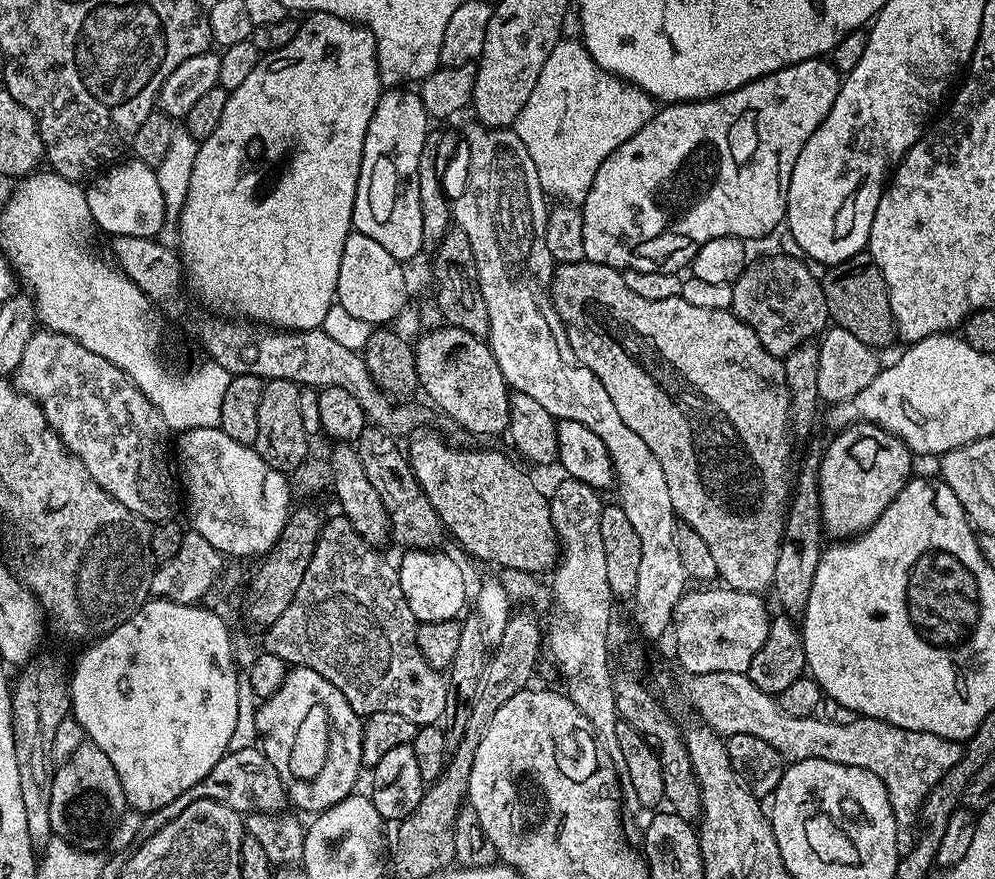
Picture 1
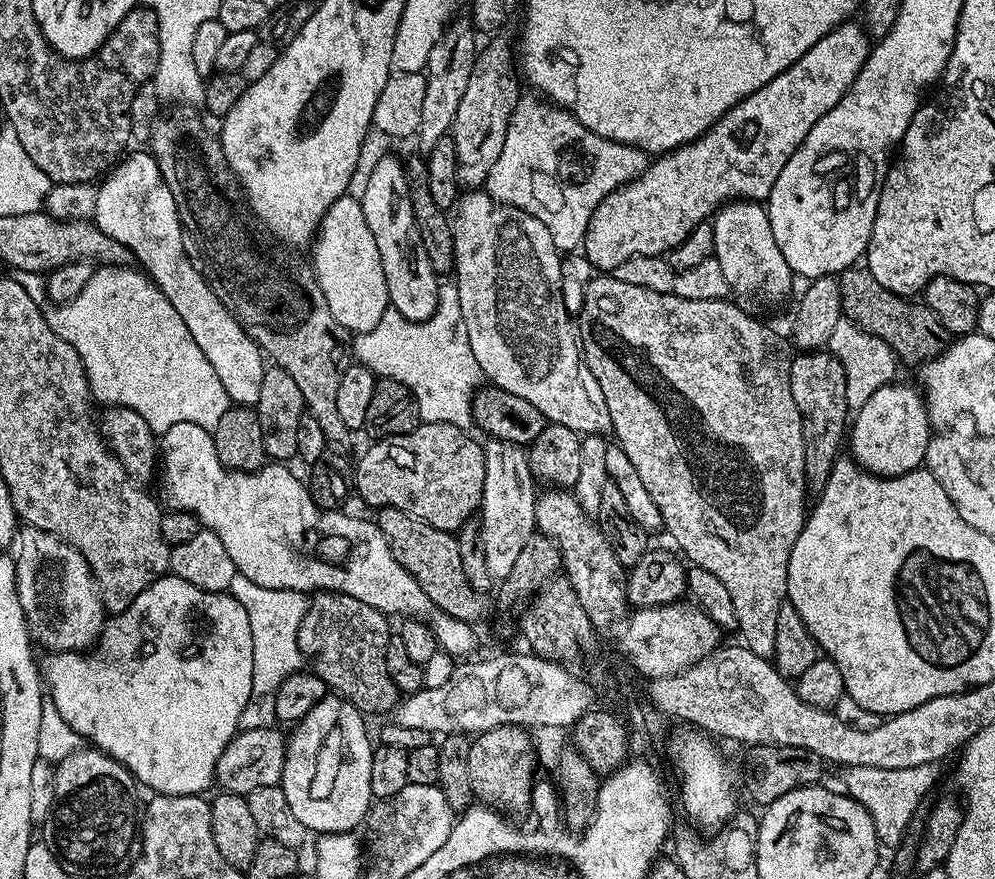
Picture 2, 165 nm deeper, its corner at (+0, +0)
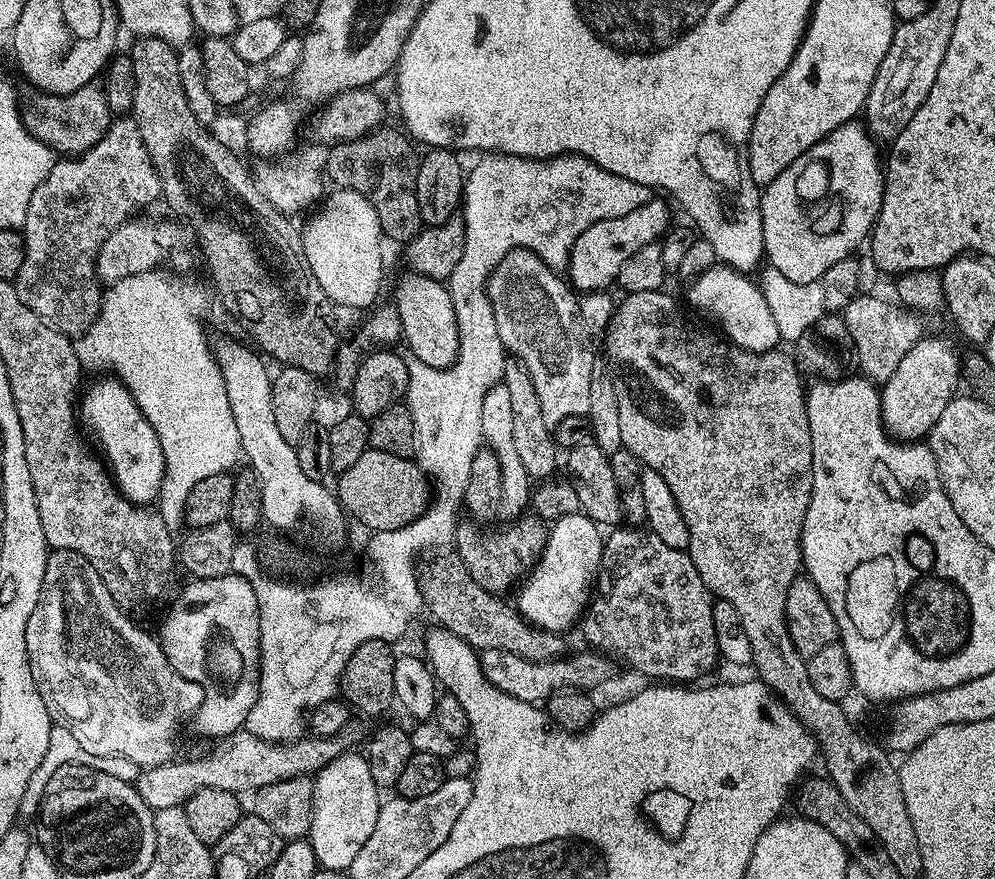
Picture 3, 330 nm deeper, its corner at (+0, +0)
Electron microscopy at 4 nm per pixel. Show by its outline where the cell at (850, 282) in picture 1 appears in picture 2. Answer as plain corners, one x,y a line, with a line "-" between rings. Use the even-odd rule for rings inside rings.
853,266
841,273
838,279
842,294
843,317
855,322
862,330
874,334
874,338
882,338
882,342
886,342
886,346
890,346
890,350
894,350
903,363
905,360
908,364
919,366
925,360
932,360
938,354
942,354
948,347
950,343
948,331
942,326
942,322
938,322
938,318
934,318
934,314
930,314
930,310
923,302
886,290
886,286
882,286
882,282
878,282
878,278
874,278
874,274
870,274
867,267

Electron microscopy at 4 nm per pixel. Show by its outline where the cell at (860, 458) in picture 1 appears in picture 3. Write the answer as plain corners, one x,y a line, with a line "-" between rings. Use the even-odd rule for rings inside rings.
925,335
898,362
898,370
880,388
880,413
888,435
901,442
920,442
931,432
942,410
962,384
962,356
944,336

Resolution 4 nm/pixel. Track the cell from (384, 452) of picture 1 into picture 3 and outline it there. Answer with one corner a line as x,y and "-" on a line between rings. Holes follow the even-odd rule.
455,555
440,556
428,564
428,569
419,573
420,593
424,595
426,612
436,619
441,628
450,630
462,642
480,652
486,650
502,650
510,654
518,654
518,658
526,658
533,662
554,660
565,655
563,635
547,632
541,628
529,626
517,614
517,611
503,604
499,595
487,592
466,570
466,566

